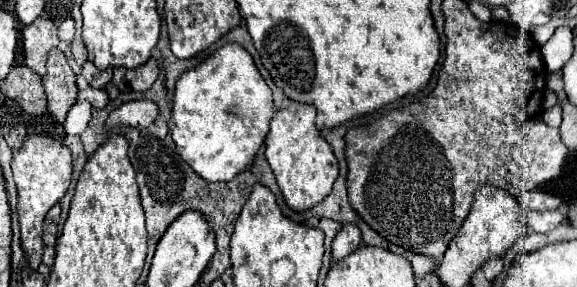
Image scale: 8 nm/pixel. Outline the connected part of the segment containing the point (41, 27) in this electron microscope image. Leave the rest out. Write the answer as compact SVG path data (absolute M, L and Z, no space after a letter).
M36 18L34 24L24 26L24 62L28 68L44 76L46 72L46 58L52 48L58 46L58 26L52 18Z

